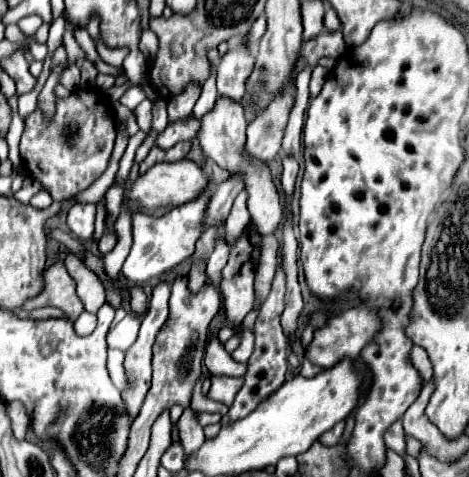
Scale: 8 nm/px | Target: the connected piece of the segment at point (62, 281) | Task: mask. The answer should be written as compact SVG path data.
M63 262L49 266L43 278L45 278L45 290L33 300L29 300L25 304L25 310L53 306L53 308L63 310L67 318L77 320L77 316L83 312L83 304L75 292L75 280L69 276Z

